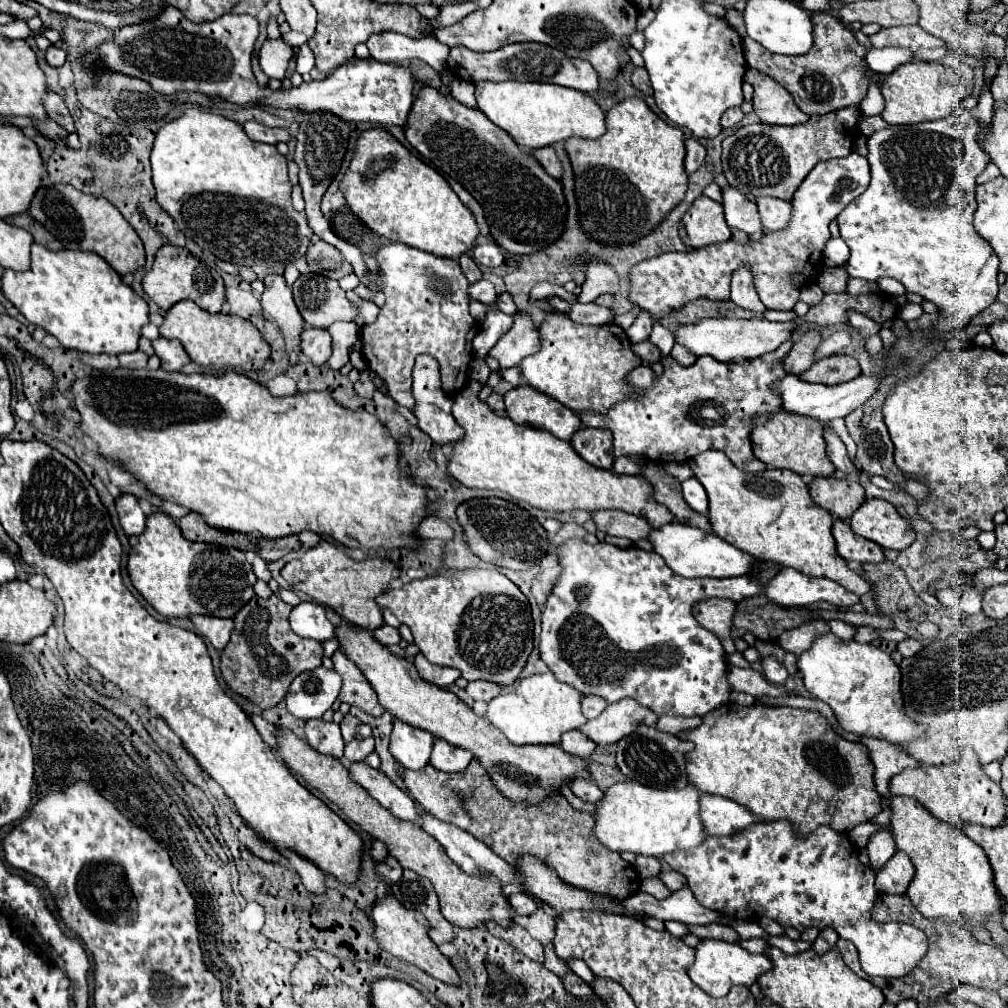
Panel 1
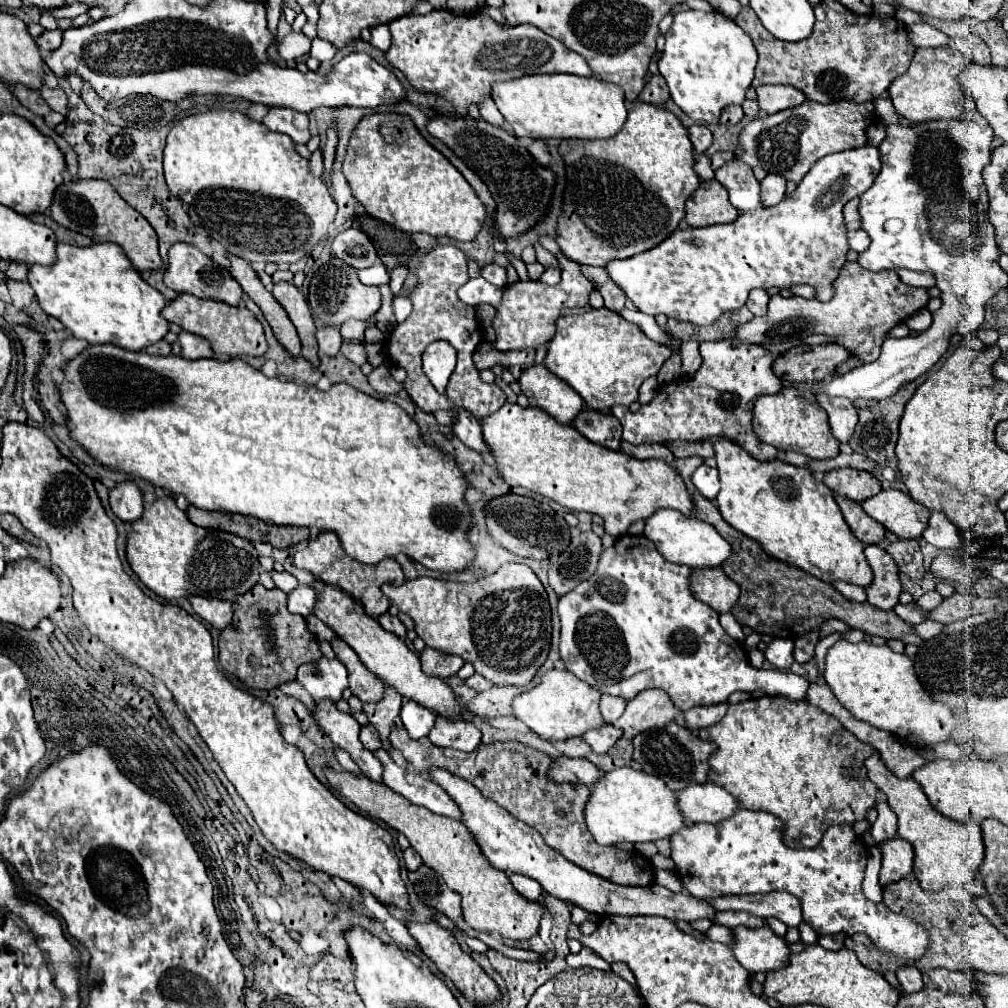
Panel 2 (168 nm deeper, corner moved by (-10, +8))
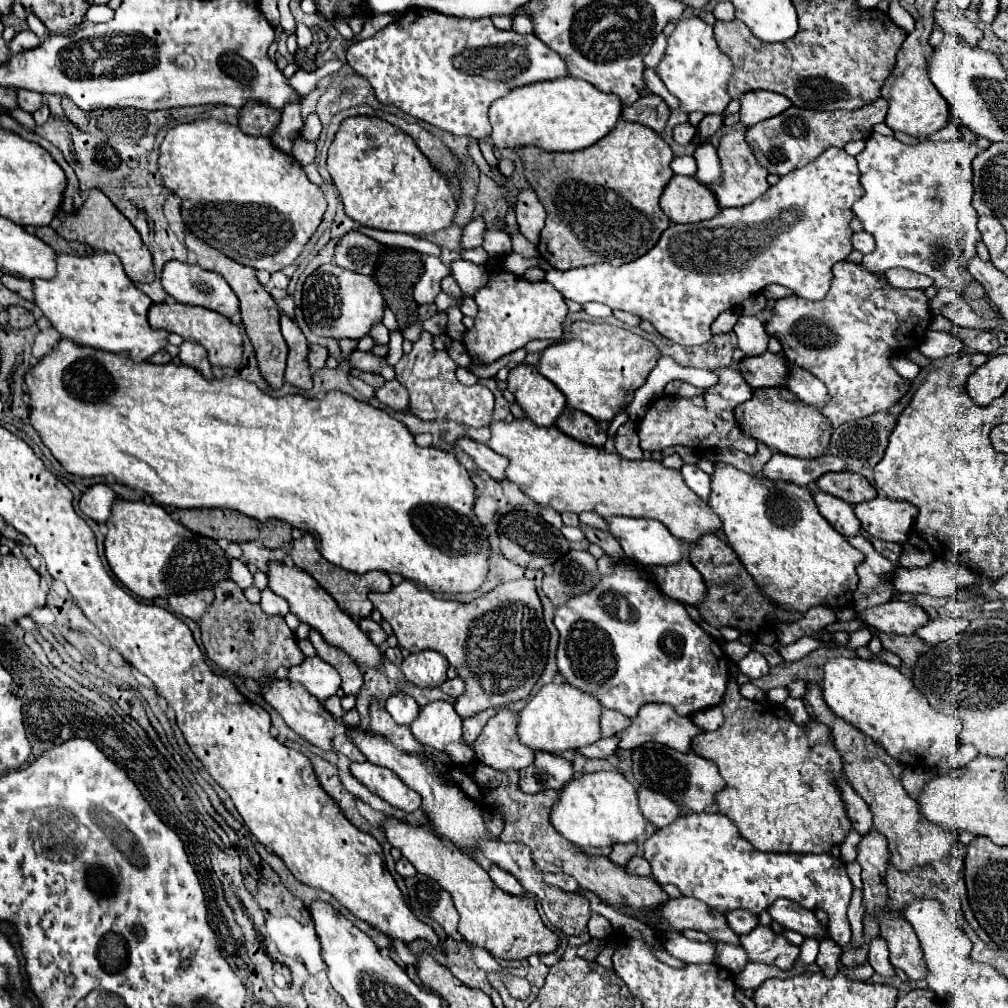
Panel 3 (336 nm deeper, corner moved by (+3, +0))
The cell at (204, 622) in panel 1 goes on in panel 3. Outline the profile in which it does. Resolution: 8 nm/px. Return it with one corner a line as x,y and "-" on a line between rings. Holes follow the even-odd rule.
208,590
208,592
190,592
190,594
182,594
182,596
170,596
170,606
178,614
198,622
202,618
202,614
210,608
212,600
214,600
212,590

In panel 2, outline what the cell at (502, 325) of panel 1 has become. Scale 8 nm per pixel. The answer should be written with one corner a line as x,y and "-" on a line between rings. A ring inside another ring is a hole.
473,278
457,290
457,296
463,304
491,304
491,306
497,306
501,302
501,288
489,284
483,278

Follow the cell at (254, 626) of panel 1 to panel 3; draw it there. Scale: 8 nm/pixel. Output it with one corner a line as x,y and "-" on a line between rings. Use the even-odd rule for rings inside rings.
232,580
216,586
214,594
216,600
202,616
200,630
206,656
220,670
262,682
270,680
280,666
290,668
304,662
304,654
296,644
296,636
286,626
282,616
266,616
260,604
248,602
242,594
242,588

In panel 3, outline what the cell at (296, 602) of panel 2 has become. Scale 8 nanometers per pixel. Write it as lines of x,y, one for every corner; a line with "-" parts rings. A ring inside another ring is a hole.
270,588
262,590
262,600
260,600
260,606
266,614
270,616
286,616
290,610
288,610
288,602
284,598
280,598
278,594
274,594

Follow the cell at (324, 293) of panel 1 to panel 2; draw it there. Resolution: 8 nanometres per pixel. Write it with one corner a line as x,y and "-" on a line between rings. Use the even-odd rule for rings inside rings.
331,258
323,264
311,278
309,286
309,306
317,318
321,318
327,326
341,326
345,320
369,320
381,306
381,294
377,286
365,286
357,270
345,264
339,258

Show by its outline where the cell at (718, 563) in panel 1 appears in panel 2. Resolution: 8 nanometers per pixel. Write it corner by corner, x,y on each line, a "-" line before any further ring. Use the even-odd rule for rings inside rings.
661,508
653,516
645,520
643,536
655,544
655,548
661,552
661,556
675,564
685,564
691,568
705,568
705,566
721,566
729,554
731,548
727,540
707,522
701,522
695,516
683,516
677,510

